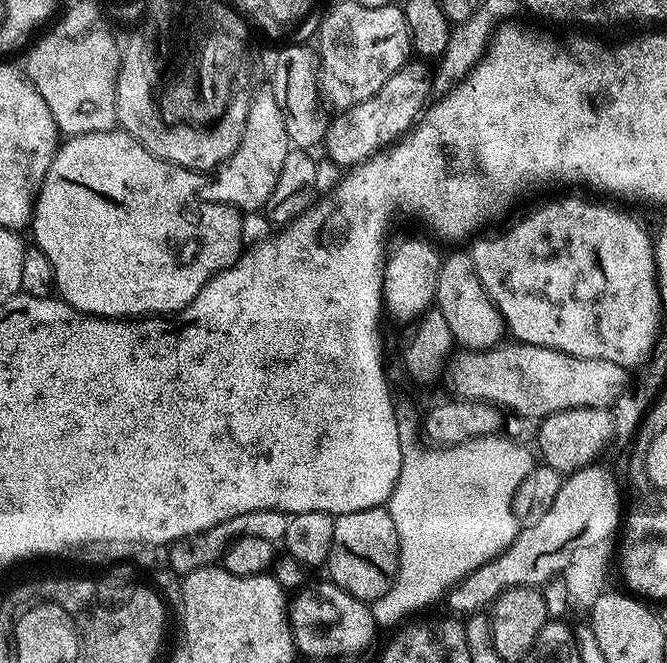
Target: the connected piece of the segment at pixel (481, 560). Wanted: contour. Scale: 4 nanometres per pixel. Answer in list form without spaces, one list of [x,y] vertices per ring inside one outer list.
[[[396,404],[396,421],[398,422],[398,434],[400,435],[400,449],[404,457],[402,458],[402,470],[398,474],[398,482],[392,491],[392,497],[388,499],[387,509],[390,518],[394,522],[394,530],[398,530],[398,546],[400,547],[400,565],[396,571],[394,582],[390,586],[390,590],[386,590],[386,594],[382,594],[382,598],[371,601],[372,617],[376,619],[377,625],[396,624],[407,621],[411,612],[416,612],[419,608],[427,606],[431,600],[436,600],[440,595],[447,593],[456,587],[461,580],[464,580],[478,566],[482,566],[488,561],[488,552],[499,553],[496,548],[508,548],[512,545],[512,541],[518,531],[518,525],[514,517],[510,514],[505,515],[509,511],[512,503],[512,493],[516,491],[516,487],[520,484],[522,478],[526,474],[530,474],[530,470],[534,467],[534,456],[527,452],[524,448],[519,448],[516,444],[511,444],[508,440],[500,440],[501,438],[467,440],[464,444],[454,444],[451,446],[432,446],[436,448],[423,448],[422,445],[416,444],[416,408],[412,404]]]

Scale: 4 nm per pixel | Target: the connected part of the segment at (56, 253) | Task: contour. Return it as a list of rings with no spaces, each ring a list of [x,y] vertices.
[[[109,130],[107,132],[91,132],[65,139],[56,149],[56,157],[52,159],[50,170],[36,195],[36,203],[32,209],[30,233],[35,247],[50,258],[50,266],[54,270],[55,291],[59,299],[79,312],[87,312],[89,316],[107,316],[109,318],[143,318],[149,314],[174,314],[184,308],[198,294],[198,290],[206,283],[209,277],[229,268],[235,263],[237,256],[245,243],[244,221],[239,208],[231,204],[216,204],[212,200],[196,193],[196,180],[191,171],[183,166],[160,160],[150,150],[129,136],[123,130]]]

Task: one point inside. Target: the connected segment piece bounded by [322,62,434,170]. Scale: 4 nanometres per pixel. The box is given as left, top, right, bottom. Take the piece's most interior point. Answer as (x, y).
(372, 125)

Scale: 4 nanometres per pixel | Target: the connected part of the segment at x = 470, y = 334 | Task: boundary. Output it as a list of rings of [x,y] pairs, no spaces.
[[[467,251],[443,257],[440,273],[436,279],[434,304],[442,314],[442,318],[446,318],[453,341],[461,349],[470,352],[487,352],[491,348],[501,347],[503,340],[500,339],[506,336],[504,319],[496,309],[496,303],[486,294],[471,255]]]

